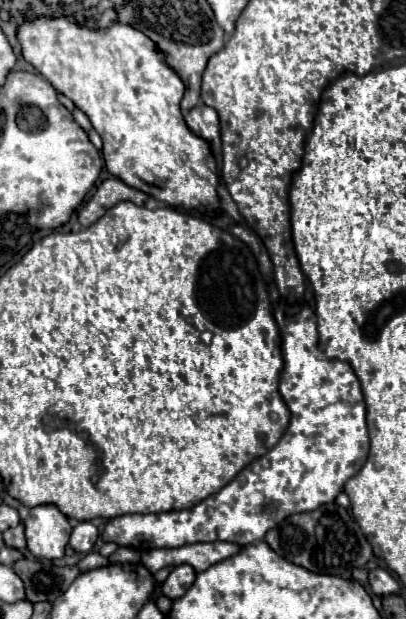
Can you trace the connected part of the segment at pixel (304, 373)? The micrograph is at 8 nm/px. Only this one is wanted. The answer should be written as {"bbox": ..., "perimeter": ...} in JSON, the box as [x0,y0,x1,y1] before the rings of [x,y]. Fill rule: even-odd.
{"bbox":[102,302,368,552],"perimeter":[[[282,302],[276,316],[282,312],[282,356],[284,370],[280,378],[280,394],[288,404],[292,418],[290,424],[280,438],[280,442],[266,452],[264,456],[252,460],[244,466],[232,482],[228,482],[220,492],[208,496],[206,500],[194,504],[186,510],[162,512],[162,514],[126,514],[112,518],[102,534],[104,542],[116,542],[120,546],[130,546],[140,552],[154,548],[180,548],[196,542],[216,542],[226,540],[240,546],[246,546],[254,540],[262,540],[264,534],[278,526],[284,518],[296,512],[310,512],[322,504],[334,502],[336,496],[344,490],[344,484],[350,476],[354,476],[368,458],[368,428],[366,428],[366,406],[360,382],[348,362],[328,360],[316,356],[318,352],[318,330],[316,330],[316,314],[308,304],[288,304]]]}

